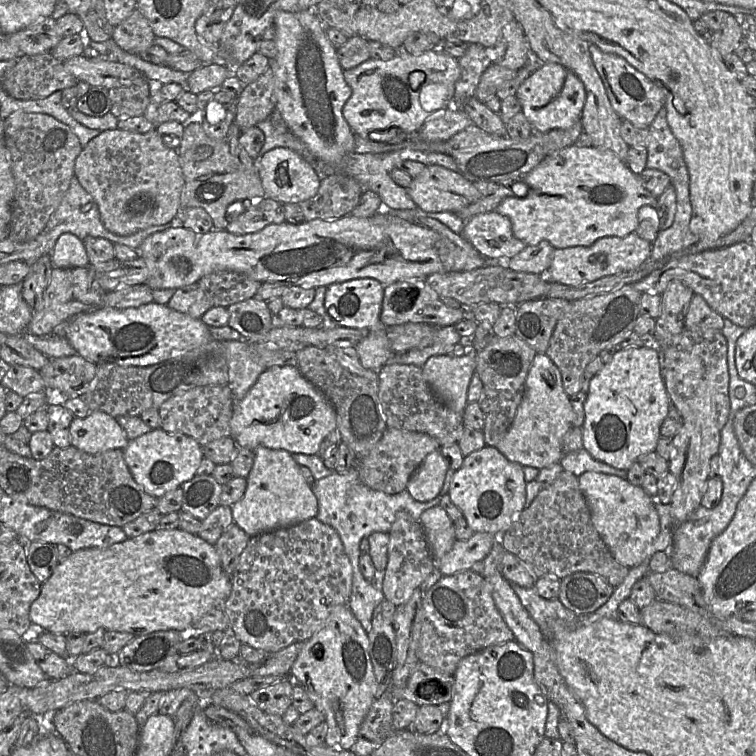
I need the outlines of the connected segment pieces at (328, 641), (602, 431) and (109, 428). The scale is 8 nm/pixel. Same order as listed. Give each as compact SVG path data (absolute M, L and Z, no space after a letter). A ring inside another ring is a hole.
M346 604L335 606L322 627L303 642L289 676L303 686L314 708L324 715L327 724L325 746L349 750L375 700L377 682L367 632Z
M654 344L617 350L612 360L590 380L584 402L585 420L582 428L583 448L596 460L627 471L638 457L654 452L661 437L660 427L670 408L659 363L659 352Z
M92 411L85 418L74 417L70 438L72 446L88 454L124 450L130 441L116 418L102 411Z

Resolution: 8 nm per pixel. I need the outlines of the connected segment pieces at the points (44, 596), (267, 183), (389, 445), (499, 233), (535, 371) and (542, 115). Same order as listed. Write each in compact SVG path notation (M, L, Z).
M181 529L154 530L124 542L114 544L108 548L86 548L72 552L63 562L59 562L50 578L41 584L39 597L31 604L29 618L38 631L47 631L66 635L68 633L93 633L100 628L106 631L128 632L135 636L145 635L162 630L175 630L180 633L191 633L193 626L211 609L222 607L232 590L231 577L223 570L220 558L214 545Z
M274 148L260 156L257 171L266 196L281 204L308 200L316 195L320 187L321 180L314 168L298 153L288 148Z
M387 427L368 456L358 460L360 480L371 489L386 494L397 494L407 488L410 477L424 458L439 449L440 445L437 440L426 433Z
M497 211L470 218L465 222L461 235L488 262L507 261L526 247L514 236L509 218Z
M536 353L525 380L523 398L505 436L495 446L508 460L541 469L563 456L563 441L573 426L573 410L559 369L546 353Z
M538 63L538 67L524 80L516 92L521 111L538 133L553 129L567 129L580 120L586 99L581 80L569 69L558 63Z

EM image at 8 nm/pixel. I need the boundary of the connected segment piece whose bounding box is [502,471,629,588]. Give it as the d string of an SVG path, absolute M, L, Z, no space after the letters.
M562 471L550 485L539 491L532 503L523 509L518 520L504 533L502 545L506 552L526 562L537 577L552 576L562 579L574 572L590 572L603 577L615 588L629 572L628 567L615 560L595 529L578 477L569 471Z

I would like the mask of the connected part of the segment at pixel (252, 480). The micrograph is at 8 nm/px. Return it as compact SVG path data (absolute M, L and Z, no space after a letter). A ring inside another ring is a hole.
M259 446L254 450L253 467L246 478L247 488L243 497L231 506L233 523L238 525L250 537L264 532L286 528L318 514L318 500L311 486L305 481L300 472L300 465L295 462L290 452L282 449L271 449Z

